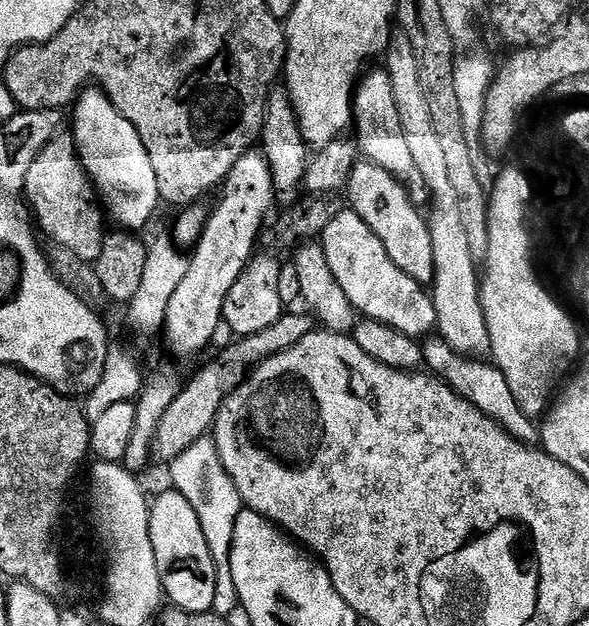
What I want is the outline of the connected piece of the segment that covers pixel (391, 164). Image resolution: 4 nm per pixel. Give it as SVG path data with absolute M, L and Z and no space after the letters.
M385 69L370 71L360 78L353 96L353 132L356 135L354 138L357 140L358 154L403 184L416 205L426 204L429 196L425 177L421 177L417 170L405 141L405 129L401 129L401 113L397 113L397 101L393 97L393 81Z

